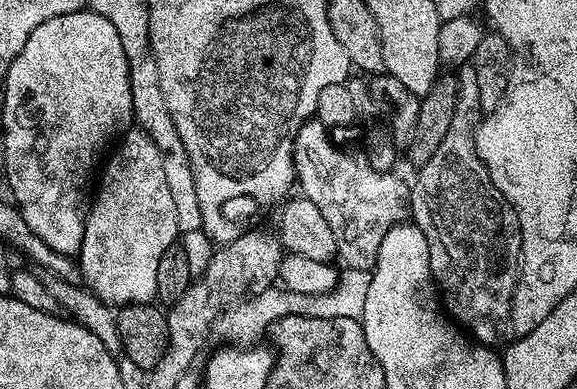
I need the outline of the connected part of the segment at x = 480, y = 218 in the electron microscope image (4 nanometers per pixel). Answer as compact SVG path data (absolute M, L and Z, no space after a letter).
M464 67L459 70L458 80L458 97L456 99L456 110L454 111L454 123L450 123L450 131L446 131L437 140L432 153L428 157L428 162L420 169L420 174L413 180L410 185L412 195L412 207L410 210L411 220L422 231L422 235L426 235L426 243L430 247L430 267L432 268L432 279L436 283L439 300L442 302L443 308L449 317L460 326L461 330L467 331L479 344L489 347L495 346L495 341L500 337L500 328L505 328L506 322L512 316L512 296L516 290L516 282L520 280L520 242L522 240L522 226L515 209L504 200L504 197L498 191L498 187L494 187L494 183L490 179L487 167L482 163L482 159L476 154L476 139L474 130L478 124L477 118L472 118L472 112L480 109L480 96L478 95L478 79L474 75L471 67Z

